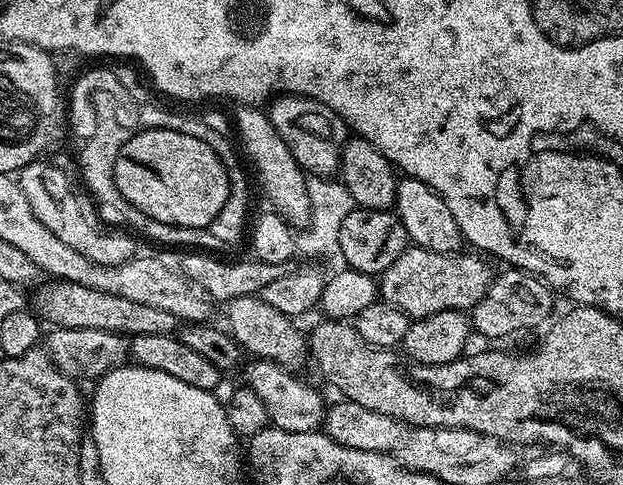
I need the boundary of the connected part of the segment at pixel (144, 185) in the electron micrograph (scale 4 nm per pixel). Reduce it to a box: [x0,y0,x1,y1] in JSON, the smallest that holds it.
[115,130,230,231]

